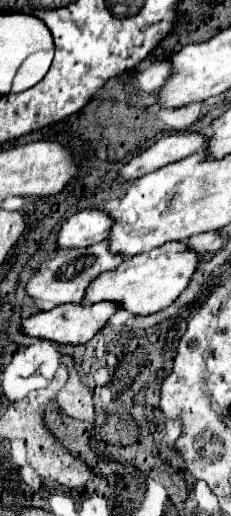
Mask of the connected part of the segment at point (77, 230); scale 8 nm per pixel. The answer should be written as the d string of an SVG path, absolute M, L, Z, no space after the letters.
M85 209L65 221L65 225L59 231L57 245L59 249L95 245L109 237L109 225L113 225L109 213L101 209Z

